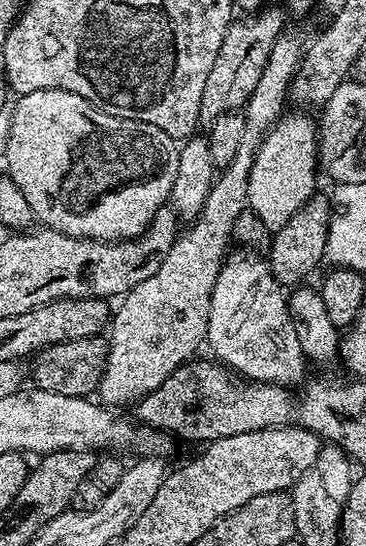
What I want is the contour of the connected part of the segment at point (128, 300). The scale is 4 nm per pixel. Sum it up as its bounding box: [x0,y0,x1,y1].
[96,30,304,409]

